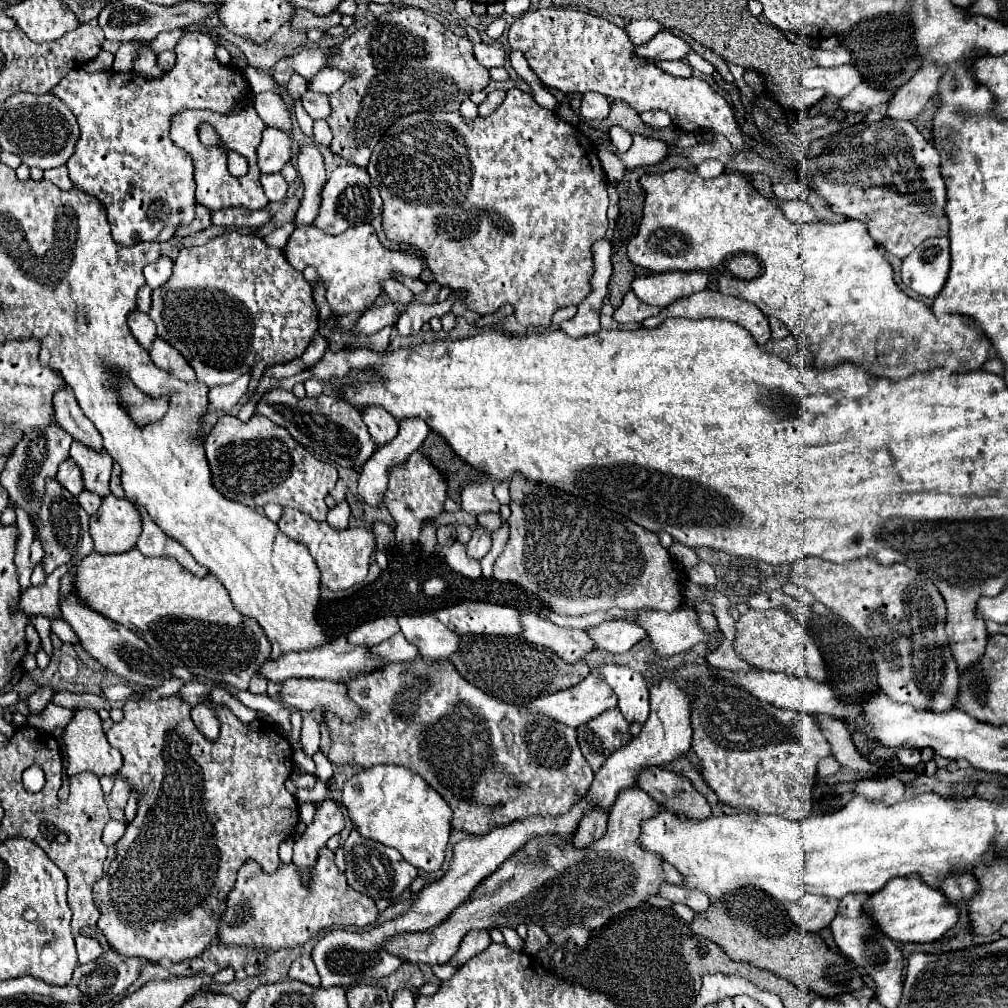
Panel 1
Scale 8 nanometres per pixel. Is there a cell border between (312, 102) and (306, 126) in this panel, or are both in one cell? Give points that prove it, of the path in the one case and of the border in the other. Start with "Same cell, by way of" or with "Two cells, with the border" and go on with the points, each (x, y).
Two cells, with the border (301, 100), (304, 111), (306, 111), (306, 113), (308, 113), (308, 115), (310, 115), (310, 117), (312, 117), (314, 121)

